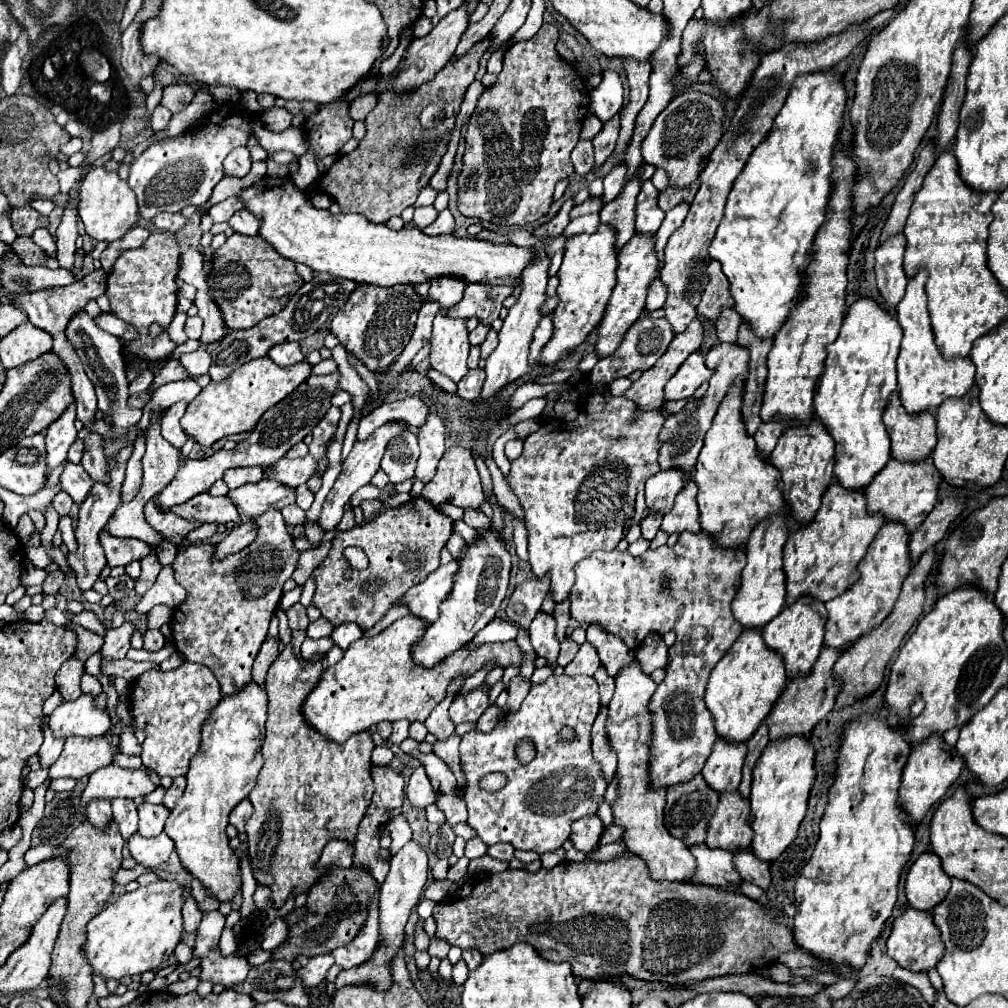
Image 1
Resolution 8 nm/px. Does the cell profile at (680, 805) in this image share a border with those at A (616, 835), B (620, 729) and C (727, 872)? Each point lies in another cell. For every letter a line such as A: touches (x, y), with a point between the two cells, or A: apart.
A: apart
B: touches (667, 827)
C: touches (696, 843)

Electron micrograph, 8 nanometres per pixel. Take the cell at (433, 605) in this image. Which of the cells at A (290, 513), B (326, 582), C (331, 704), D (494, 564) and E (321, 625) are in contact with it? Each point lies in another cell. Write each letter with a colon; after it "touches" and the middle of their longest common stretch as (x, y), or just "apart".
A: apart
B: touches (418, 582)
C: touches (420, 618)
D: touches (448, 594)
E: apart

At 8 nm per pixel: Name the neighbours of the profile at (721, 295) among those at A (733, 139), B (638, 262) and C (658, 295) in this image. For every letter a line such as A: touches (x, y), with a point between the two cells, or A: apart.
A: touches (704, 288)
B: apart
C: apart

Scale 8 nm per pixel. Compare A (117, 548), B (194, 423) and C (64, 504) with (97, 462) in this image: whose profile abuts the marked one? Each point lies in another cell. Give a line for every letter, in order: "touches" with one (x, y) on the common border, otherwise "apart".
A: apart
B: apart
C: apart

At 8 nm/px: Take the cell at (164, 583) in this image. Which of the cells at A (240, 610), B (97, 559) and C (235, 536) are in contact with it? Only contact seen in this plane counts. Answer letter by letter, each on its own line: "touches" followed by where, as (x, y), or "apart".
A: touches (180, 585)
B: apart
C: apart

